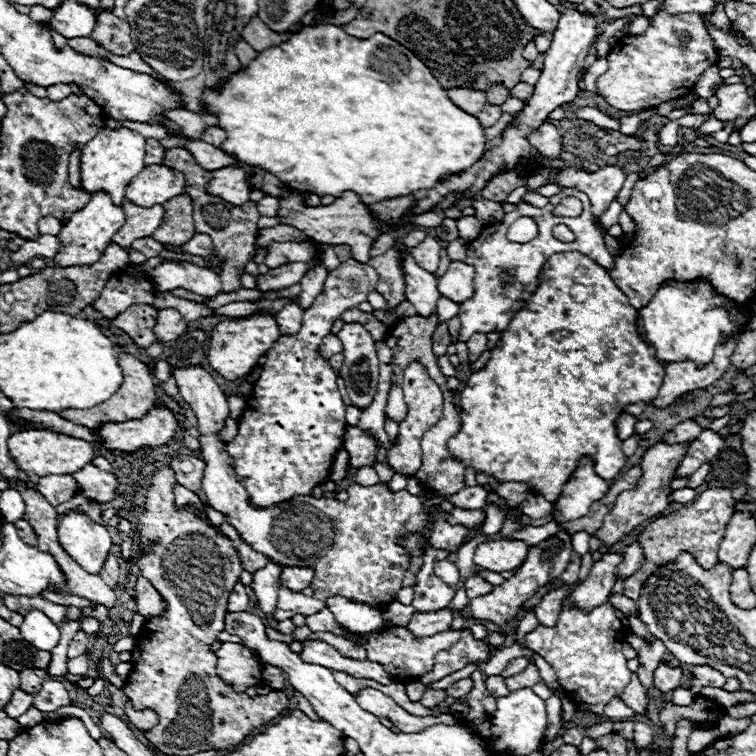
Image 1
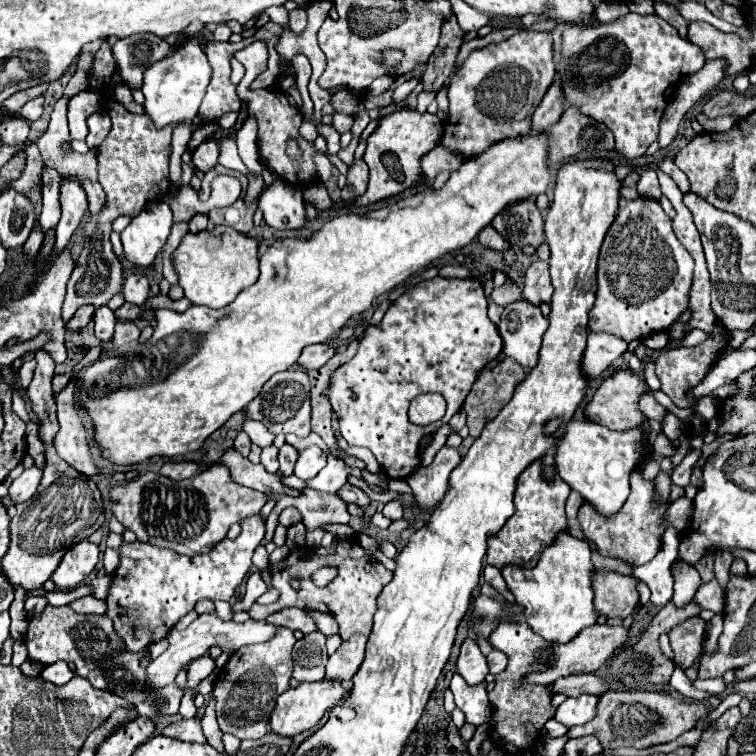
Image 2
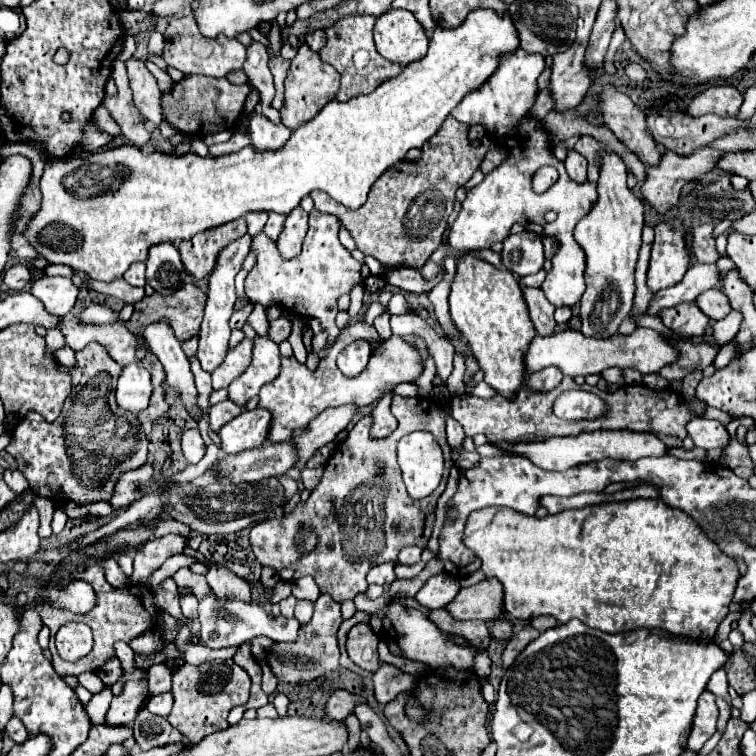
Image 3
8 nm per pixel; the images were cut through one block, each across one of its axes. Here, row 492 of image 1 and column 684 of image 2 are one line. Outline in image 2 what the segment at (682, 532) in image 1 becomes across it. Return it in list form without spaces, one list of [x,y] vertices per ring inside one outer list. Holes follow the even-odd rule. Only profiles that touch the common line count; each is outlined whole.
[[[630,690],[630,692],[606,692],[600,696],[598,702],[598,716],[582,726],[570,728],[568,736],[598,736],[602,746],[606,750],[616,750],[622,746],[632,748],[648,748],[654,744],[664,744],[670,740],[676,740],[682,732],[692,730],[696,722],[708,714],[706,704],[702,702],[684,702],[680,698],[674,698],[670,694],[662,694],[656,690]]]

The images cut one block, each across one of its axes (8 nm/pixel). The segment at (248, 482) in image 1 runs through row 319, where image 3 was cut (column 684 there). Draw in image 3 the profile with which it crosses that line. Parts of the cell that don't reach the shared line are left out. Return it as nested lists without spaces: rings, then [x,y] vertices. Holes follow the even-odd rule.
[[[678,304],[674,308],[666,308],[660,314],[660,320],[666,328],[670,328],[674,334],[682,338],[692,336],[704,336],[706,328],[710,326],[710,318],[706,318],[704,312],[696,308],[696,304]]]

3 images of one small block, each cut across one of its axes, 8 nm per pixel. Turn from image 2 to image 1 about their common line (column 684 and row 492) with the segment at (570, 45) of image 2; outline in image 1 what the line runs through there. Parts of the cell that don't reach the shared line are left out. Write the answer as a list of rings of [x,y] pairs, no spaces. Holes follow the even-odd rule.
[[[72,474],[68,476],[44,476],[38,482],[38,492],[48,500],[52,506],[60,506],[70,498],[78,496],[78,486]]]

